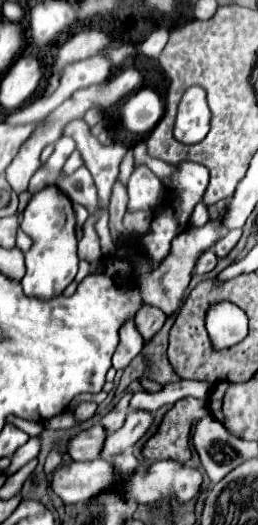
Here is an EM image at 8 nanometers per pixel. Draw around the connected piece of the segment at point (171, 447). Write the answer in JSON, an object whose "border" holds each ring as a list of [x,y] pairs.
{"border":[[[181,398],[173,404],[173,408],[163,416],[157,432],[145,442],[141,454],[147,460],[191,460],[189,434],[191,424],[205,416],[207,402],[199,398]]]}

